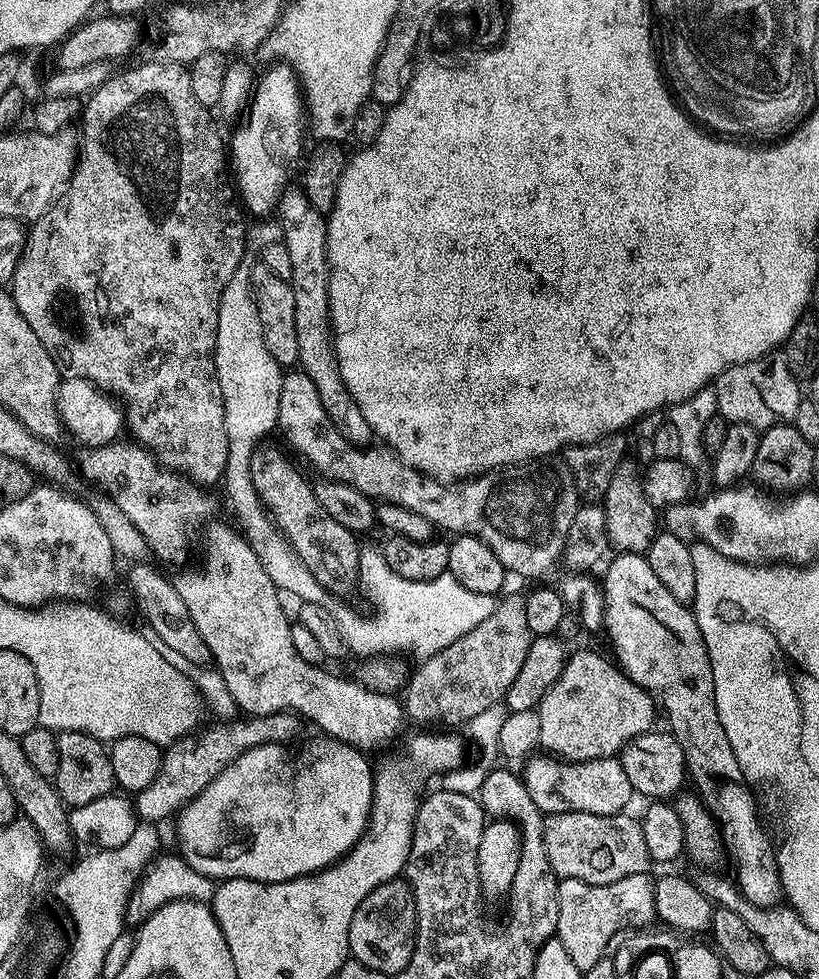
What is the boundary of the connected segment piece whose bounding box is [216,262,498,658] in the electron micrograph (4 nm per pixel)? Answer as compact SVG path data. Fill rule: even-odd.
M245 262L234 270L230 282L222 290L222 298L218 306L218 334L216 335L216 377L218 386L222 386L222 398L224 399L224 417L226 418L226 442L228 443L228 461L224 471L222 488L228 491L228 500L236 511L235 523L239 531L247 540L250 550L258 554L258 562L262 562L262 570L270 574L270 582L279 588L281 593L297 596L297 601L305 604L317 604L326 610L338 622L338 630L344 639L344 647L349 653L357 652L360 658L383 657L385 654L397 653L397 649L408 649L425 658L438 654L458 638L462 638L468 629L478 626L493 614L498 603L496 596L486 594L474 594L474 590L466 590L462 582L455 580L453 576L442 575L426 582L414 582L402 578L402 574L394 574L390 566L386 566L386 558L383 551L360 553L360 581L362 592L370 596L376 606L374 616L358 616L352 609L347 608L347 603L338 602L337 597L327 592L324 587L294 559L293 553L286 547L281 533L274 527L269 513L260 501L260 495L254 490L250 478L250 458L259 444L269 439L268 431L278 425L278 398L282 398L282 378L284 372L282 365L266 350L266 338L262 334L262 322L258 318L258 306L256 299L252 297L252 264Z

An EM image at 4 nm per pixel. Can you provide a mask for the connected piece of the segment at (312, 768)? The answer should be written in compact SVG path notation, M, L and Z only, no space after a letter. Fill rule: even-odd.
M317 735L317 740L308 740L296 753L291 752L288 744L267 744L258 746L254 750L246 750L226 770L222 770L211 782L204 787L202 794L198 794L190 803L180 809L176 824L176 836L180 839L179 855L190 867L208 876L214 882L221 880L257 880L273 884L274 882L286 882L299 876L310 876L313 872L321 872L329 864L336 861L352 849L360 841L364 829L368 827L368 815L372 813L372 777L374 775L373 765L368 765L368 760L361 749L341 740L334 740L330 736Z

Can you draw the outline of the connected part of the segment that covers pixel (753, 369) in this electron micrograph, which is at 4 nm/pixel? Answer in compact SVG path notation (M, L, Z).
M769 354L763 360L751 360L745 364L732 364L714 381L718 398L717 413L728 419L729 424L745 424L757 430L773 428L779 424L792 424L794 414L802 399L802 384L788 369L788 362L780 354Z

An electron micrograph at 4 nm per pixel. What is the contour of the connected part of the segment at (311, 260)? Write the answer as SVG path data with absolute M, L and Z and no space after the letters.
M285 187L278 201L278 223L280 234L286 250L290 250L290 281L294 290L294 327L298 329L298 368L306 373L310 382L314 382L314 390L318 390L318 398L322 402L322 410L326 410L326 418L356 448L363 450L373 447L374 437L370 422L362 410L358 410L358 402L346 390L342 382L342 374L336 365L336 348L332 345L332 319L328 305L328 251L326 250L326 234L328 222L325 213L314 210L310 206L310 198L306 198L303 187Z

